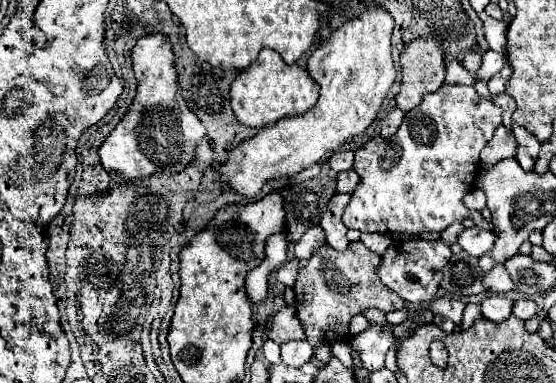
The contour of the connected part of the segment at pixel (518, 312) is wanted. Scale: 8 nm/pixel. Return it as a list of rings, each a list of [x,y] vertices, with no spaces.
[[[517,299],[513,303],[513,315],[519,317],[519,319],[523,319],[523,321],[531,319],[535,313],[537,313],[537,305],[531,299]]]

